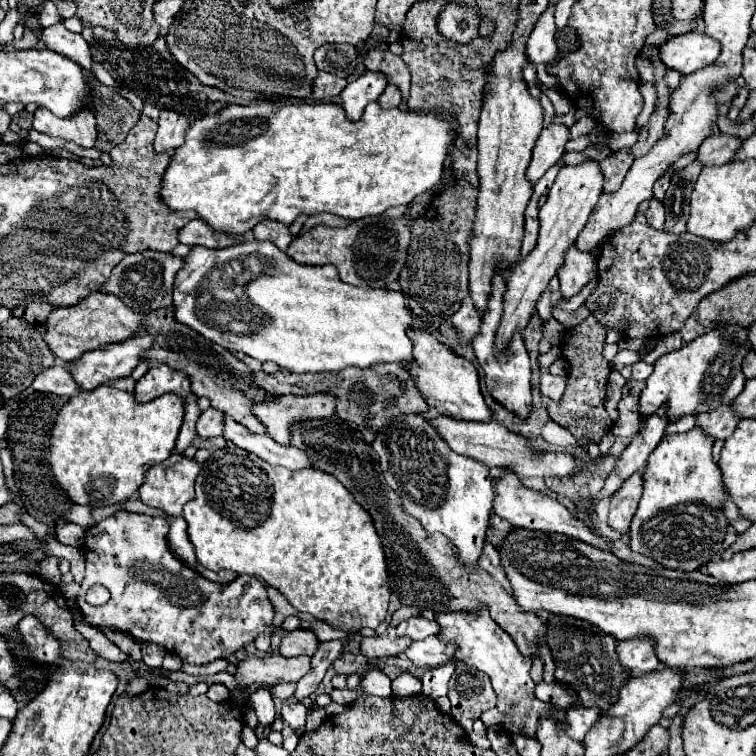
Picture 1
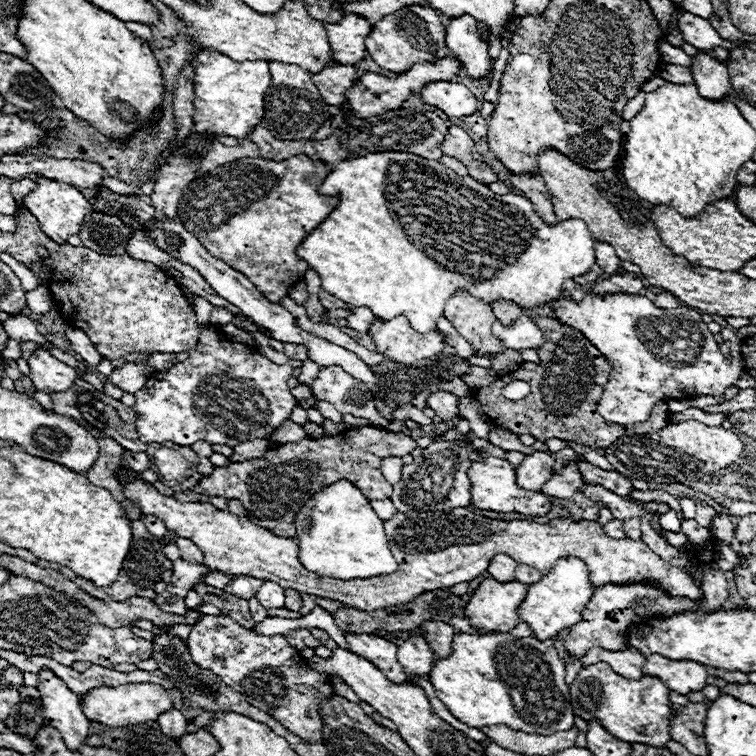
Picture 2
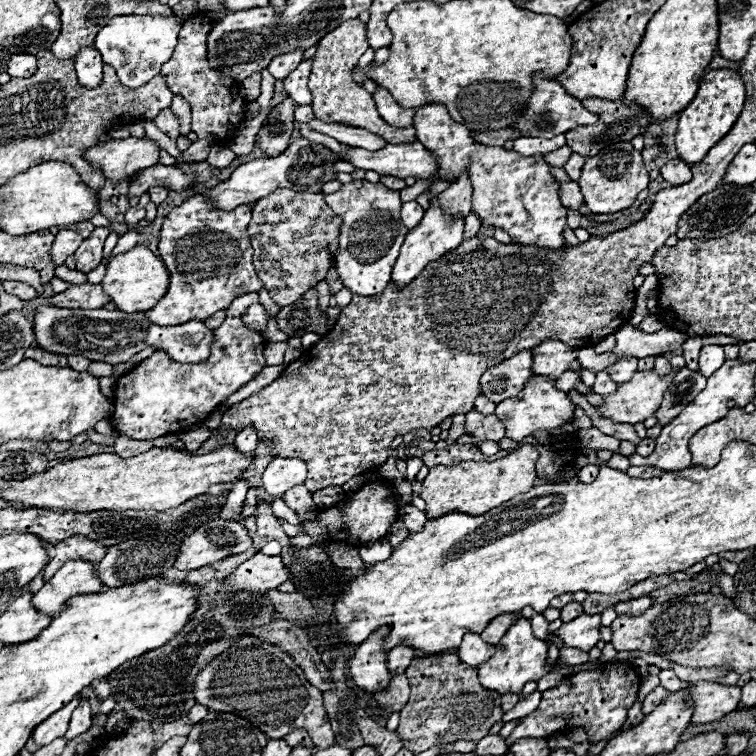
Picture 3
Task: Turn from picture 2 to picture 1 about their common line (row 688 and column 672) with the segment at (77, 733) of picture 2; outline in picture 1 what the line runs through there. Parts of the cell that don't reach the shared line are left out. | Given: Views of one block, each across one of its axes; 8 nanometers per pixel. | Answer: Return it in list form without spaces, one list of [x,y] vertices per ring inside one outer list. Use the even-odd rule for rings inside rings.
[[[700,32],[674,36],[660,46],[662,64],[680,72],[682,76],[710,66],[718,56],[720,44]]]

